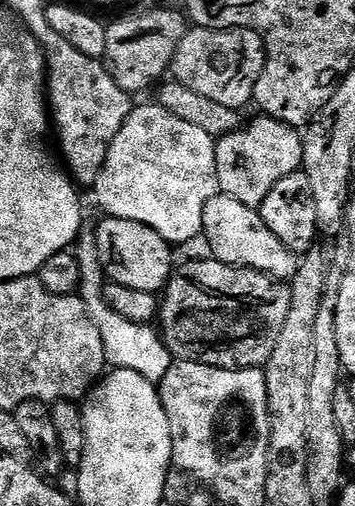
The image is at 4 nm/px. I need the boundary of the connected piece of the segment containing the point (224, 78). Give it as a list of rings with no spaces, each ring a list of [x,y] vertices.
[[[197,27],[187,28],[186,34],[184,35],[184,39],[180,43],[180,47],[176,47],[176,55],[174,56],[174,64],[172,66],[172,77],[173,80],[178,81],[184,87],[188,87],[191,91],[196,91],[200,95],[206,96],[208,99],[213,99],[215,103],[220,103],[224,107],[232,107],[233,109],[237,109],[239,111],[245,110],[244,107],[247,104],[248,106],[254,100],[254,92],[256,91],[256,83],[260,83],[260,75],[264,71],[264,67],[266,66],[266,44],[262,42],[262,36],[256,31],[252,31],[251,29],[200,29]]]

